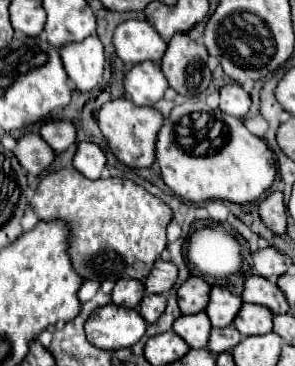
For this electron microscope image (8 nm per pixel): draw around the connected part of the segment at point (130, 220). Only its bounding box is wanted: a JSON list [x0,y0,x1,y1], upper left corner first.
[31,167,177,323]

